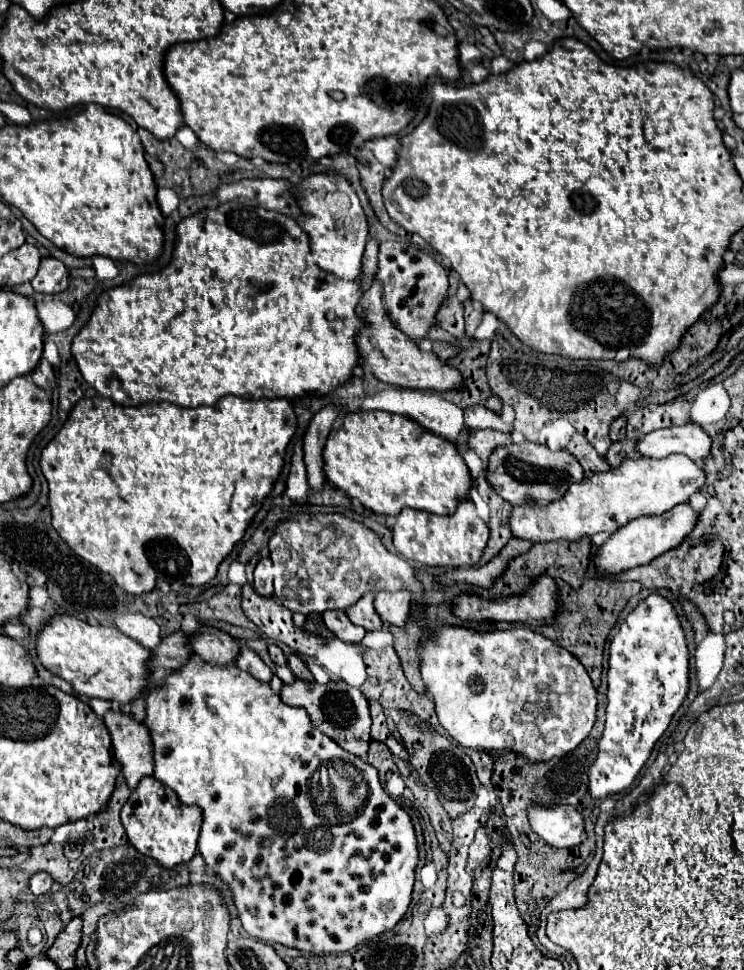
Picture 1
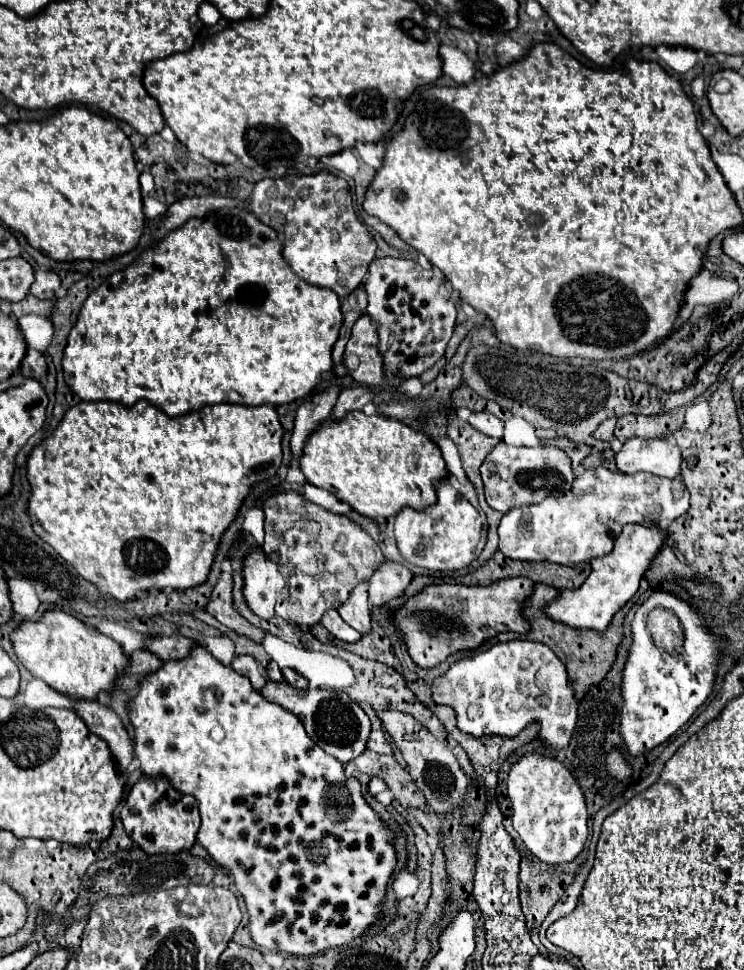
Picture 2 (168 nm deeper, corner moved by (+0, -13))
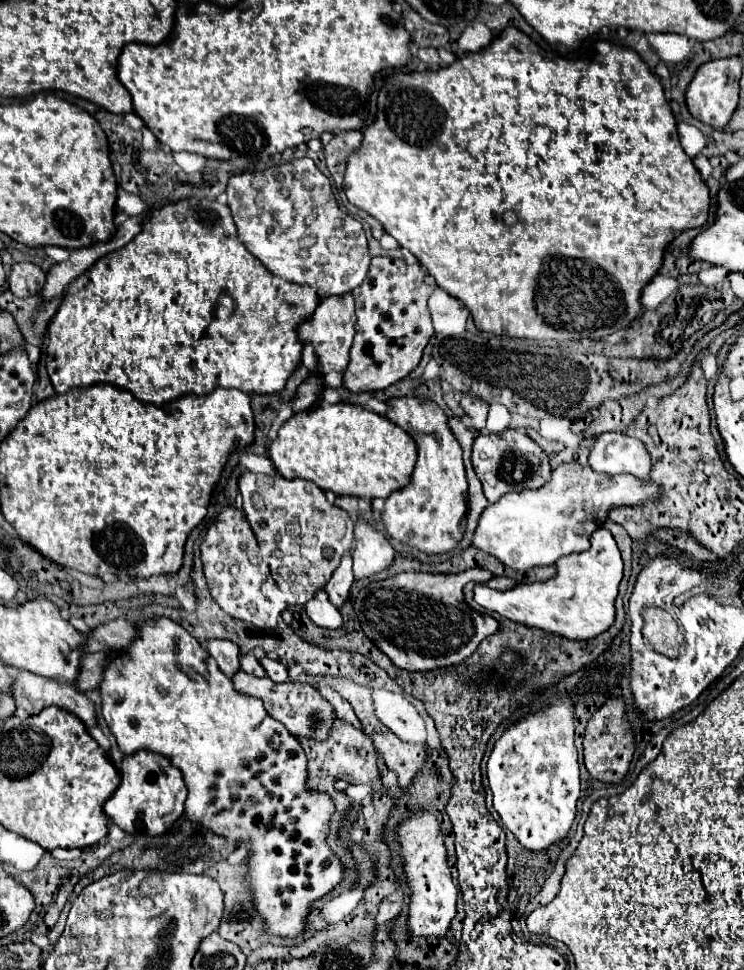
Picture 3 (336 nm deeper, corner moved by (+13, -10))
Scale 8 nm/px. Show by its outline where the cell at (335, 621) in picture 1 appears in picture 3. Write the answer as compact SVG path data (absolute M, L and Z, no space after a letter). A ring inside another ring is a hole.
M319 590L315 594L313 600L307 602L305 606L309 618L317 624L317 626L323 626L323 628L331 628L331 630L339 630L343 626L343 618L339 614L339 610L329 602L327 594L323 590Z

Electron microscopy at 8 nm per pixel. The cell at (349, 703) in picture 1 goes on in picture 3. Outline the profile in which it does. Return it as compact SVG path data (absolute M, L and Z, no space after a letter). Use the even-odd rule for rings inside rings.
M237 672L233 676L233 686L241 694L261 698L263 704L265 704L265 708L267 708L267 712L275 720L279 720L281 724L285 724L285 728L293 736L315 736L315 740L327 740L327 736L331 736L331 720L335 720L335 710L319 694L319 690L313 688L311 684L307 684L307 682L283 682L283 684L275 684L267 676L257 678L257 676L251 676L251 674L245 674L245 672Z

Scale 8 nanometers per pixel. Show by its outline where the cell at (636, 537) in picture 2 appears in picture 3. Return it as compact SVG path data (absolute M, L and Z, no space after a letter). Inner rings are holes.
M599 528L593 536L591 536L591 548L579 554L571 554L565 556L557 562L557 576L545 582L533 582L533 584L519 584L513 590L505 590L505 592L497 592L487 588L485 584L477 584L475 586L475 602L481 604L483 608L497 612L513 622L525 624L525 626L533 626L533 628L541 628L545 632L553 632L571 640L589 640L595 638L599 632L605 632L613 620L615 620L615 598L619 592L619 582L623 578L623 560L621 560L621 552L617 548L617 542L613 538L611 532L607 532L607 528Z

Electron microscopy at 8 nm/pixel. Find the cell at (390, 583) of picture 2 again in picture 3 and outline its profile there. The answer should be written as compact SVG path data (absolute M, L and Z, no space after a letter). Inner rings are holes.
M359 520L355 524L355 546L351 556L355 580L363 580L391 568L395 560L395 550L381 532Z

